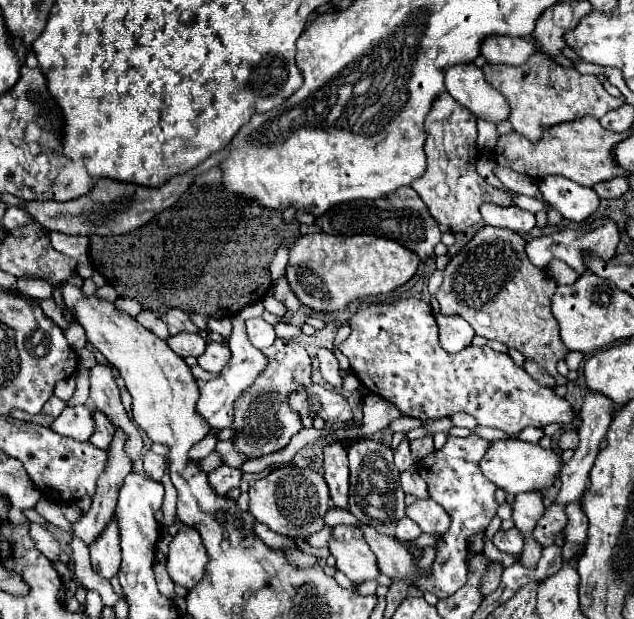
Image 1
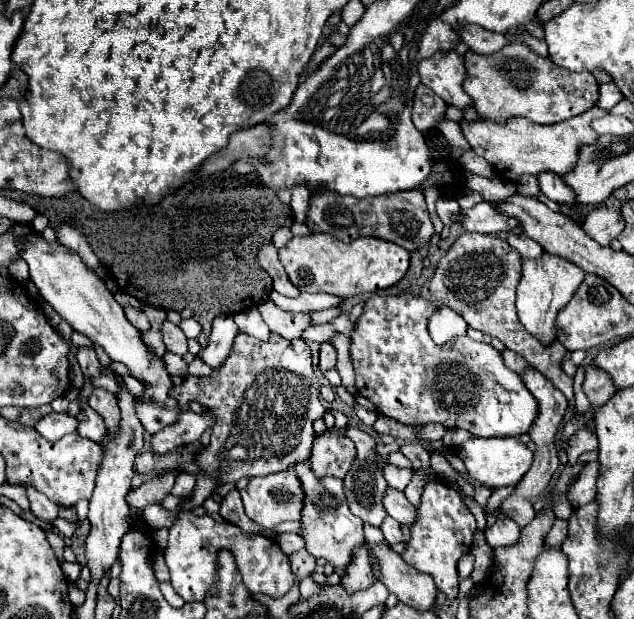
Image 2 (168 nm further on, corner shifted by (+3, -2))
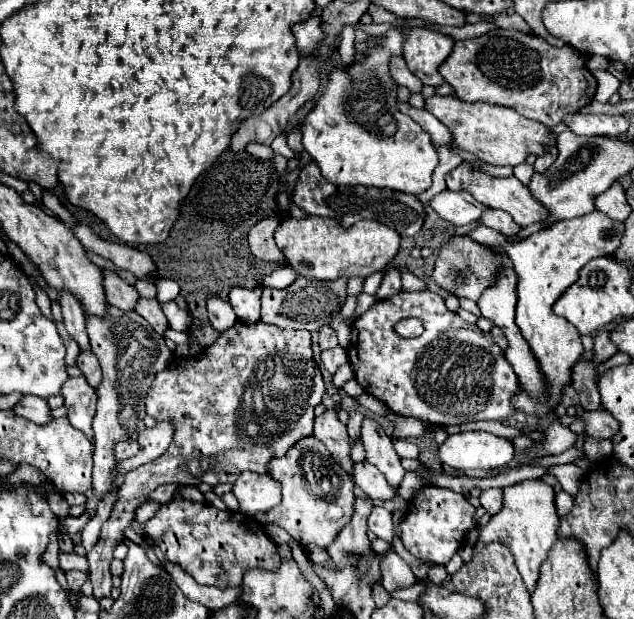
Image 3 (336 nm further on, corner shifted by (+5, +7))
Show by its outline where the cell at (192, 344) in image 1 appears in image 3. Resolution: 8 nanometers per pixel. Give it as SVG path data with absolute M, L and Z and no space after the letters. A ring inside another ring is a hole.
M139 298L137 302L137 314L141 314L157 334L165 336L165 330L169 328L169 322L167 322L167 316L163 314L159 302L153 298L153 300L147 300L147 298Z

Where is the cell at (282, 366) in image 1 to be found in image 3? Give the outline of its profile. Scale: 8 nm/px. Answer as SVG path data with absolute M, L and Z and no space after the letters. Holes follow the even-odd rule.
M235 322L229 330L225 330L225 332L215 340L215 344L211 344L209 348L205 348L205 350L201 352L201 356L197 356L197 358L177 358L177 360L173 360L163 372L159 372L159 374L155 376L155 380L153 380L149 392L147 392L147 398L145 398L145 402L147 402L147 414L153 416L153 418L157 418L157 420L173 420L175 426L177 426L177 434L173 436L173 442L171 442L171 446L169 446L169 450L165 450L165 454L161 454L157 460L153 460L153 462L149 462L149 464L143 464L143 466L137 468L137 470L131 470L131 472L125 476L123 484L119 486L119 500L117 500L117 504L113 506L109 520L103 524L95 548L93 548L91 552L87 552L87 560L89 560L89 570L87 570L87 574L89 574L89 580L93 582L93 598L95 598L95 600L101 600L101 598L105 598L105 596L111 594L113 584L111 584L109 564L111 564L111 560L113 560L113 550L115 550L117 544L123 542L123 532L125 532L125 528L131 524L131 520L133 520L133 516L135 516L135 510L149 498L149 494L151 494L157 486L167 484L167 482L177 482L177 484L187 484L187 486L199 486L201 482L207 482L207 484L211 484L211 486L215 486L215 484L219 484L219 482L235 484L235 480L239 478L239 474L241 474L243 470L251 470L251 472L265 474L265 472L269 470L271 458L283 456L283 454L285 454L291 446L295 446L301 438L311 436L311 430L313 430L313 408L321 402L323 394L325 394L325 386L323 386L321 370L317 368L317 364L315 364L315 360L313 360L313 354L311 354L311 334L309 334L307 330L281 330L281 328L269 326L269 324L265 324L265 322L255 322L253 326L245 326L245 322Z

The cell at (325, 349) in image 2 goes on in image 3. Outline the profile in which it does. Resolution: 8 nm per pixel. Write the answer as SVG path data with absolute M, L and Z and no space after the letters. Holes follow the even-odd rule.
M321 326L319 330L319 346L321 350L331 350L337 346L337 336L329 326Z

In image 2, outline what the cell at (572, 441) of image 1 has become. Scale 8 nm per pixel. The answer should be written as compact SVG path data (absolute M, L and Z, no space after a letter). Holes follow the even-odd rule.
M579 429L571 439L569 439L569 449L567 449L567 455L569 455L569 461L571 465L577 463L577 457L581 453L587 453L587 451L595 451L599 447L597 443L597 437L593 431L589 429Z

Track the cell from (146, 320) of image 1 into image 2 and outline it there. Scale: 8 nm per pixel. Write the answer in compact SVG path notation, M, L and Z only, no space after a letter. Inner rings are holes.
M123 307L123 311L125 311L127 321L129 321L135 329L139 329L139 331L147 331L147 329L149 329L149 319L147 319L147 315L145 315L141 309Z

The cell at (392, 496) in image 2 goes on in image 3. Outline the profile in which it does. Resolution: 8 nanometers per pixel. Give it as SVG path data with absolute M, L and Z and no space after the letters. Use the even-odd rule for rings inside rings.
M367 460L355 464L353 480L357 486L361 486L363 492L367 492L373 500L393 500L397 496L397 488L393 488L387 478Z

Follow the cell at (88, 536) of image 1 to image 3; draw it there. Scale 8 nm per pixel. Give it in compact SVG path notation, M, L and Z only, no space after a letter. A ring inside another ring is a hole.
M81 352L79 360L77 360L77 366L83 370L89 386L97 388L101 384L103 372L101 372L101 366L99 366L99 362L97 362L97 358L95 358L93 352Z

